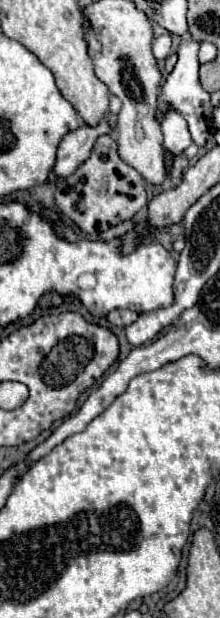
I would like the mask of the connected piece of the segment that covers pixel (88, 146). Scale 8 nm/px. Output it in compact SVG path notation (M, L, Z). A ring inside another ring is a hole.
M102 120L98 126L82 124L80 128L68 132L58 146L58 160L54 166L54 174L58 178L70 176L74 168L78 168L78 164L82 164L82 160L90 156L96 138L102 134L110 134L110 132L112 130L108 128L106 120Z

